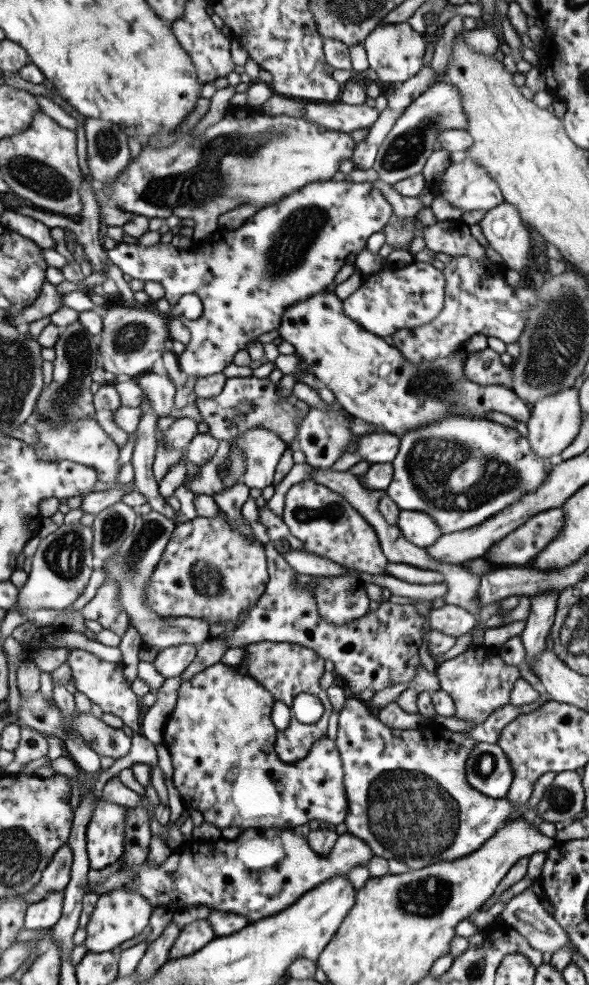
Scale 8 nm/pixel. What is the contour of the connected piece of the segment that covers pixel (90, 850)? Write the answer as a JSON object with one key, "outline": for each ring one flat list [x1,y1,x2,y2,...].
{"outline":[[98,797,91,822,85,828,88,868,101,870,113,864,123,852,125,807,105,802]]}

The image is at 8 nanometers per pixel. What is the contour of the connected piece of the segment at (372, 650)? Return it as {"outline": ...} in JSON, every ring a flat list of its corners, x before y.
{"outline":[[271,541,263,544,268,576,263,595,249,609,247,618,239,624,239,628,235,628,232,631,228,628,226,629,224,634,226,647,229,649,237,648,246,644,267,641,276,644,291,643,294,646,309,648,322,659,331,660,337,677,341,678,342,684,347,685,355,697,365,689,373,690,373,693,376,693,394,684,403,684,405,687,409,687,411,679,415,677,418,664,420,664,417,650,419,650,421,644,421,635,425,630,430,630,429,624,426,624,427,619,421,618,411,604,399,605,390,599,379,603,376,612,371,611,357,620,351,620,347,624,333,626,333,624,325,622,323,618,319,618,314,597,311,597,309,590,295,586,297,585,297,580,295,580,296,573,283,560,282,556,275,551,273,545]]}

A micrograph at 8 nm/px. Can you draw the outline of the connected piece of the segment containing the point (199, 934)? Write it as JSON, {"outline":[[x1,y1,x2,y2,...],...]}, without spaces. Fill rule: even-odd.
{"outline":[[195,919,180,929,178,937,168,950,167,960,189,956,214,938,216,937,206,919]]}

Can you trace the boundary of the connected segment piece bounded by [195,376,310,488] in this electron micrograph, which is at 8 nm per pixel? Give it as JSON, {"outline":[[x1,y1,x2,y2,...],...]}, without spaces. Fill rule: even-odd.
{"outline":[[231,377,226,378,221,392,211,398,195,399,196,408,199,409,201,418,207,424,208,433,215,437,215,440,225,440,229,442,228,467,226,473,220,476,220,481,225,488,233,486,240,480,244,473,245,457,240,448,234,443,234,438,250,430,250,428,266,428,274,432,286,446,295,442,296,430,300,420,309,412,310,407,295,394,285,397,278,397,278,384,273,383,267,377,258,379,250,377]]}

